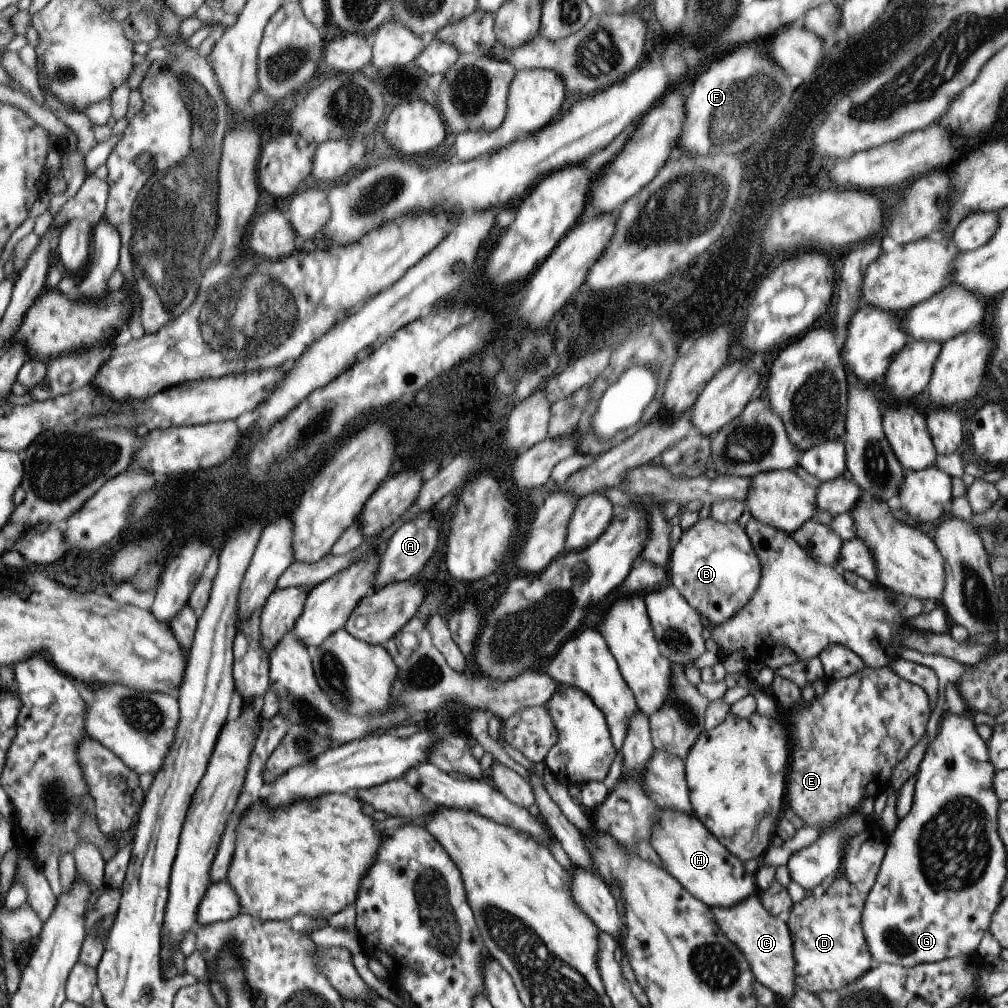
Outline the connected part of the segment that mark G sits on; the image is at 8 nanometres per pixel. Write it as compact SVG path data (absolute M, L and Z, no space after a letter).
M944 707L943 713L937 724L935 738L926 747L925 754L914 774L914 793L910 810L901 818L893 832L887 837L885 852L880 862L873 886L864 897L865 904L862 908L862 931L867 952L874 964L887 963L911 968L919 963L937 963L943 959L952 959L959 955L975 953L977 945L983 934L988 930L991 915L1003 898L1000 893L1000 884L1004 884L1006 848L1001 844L996 831L996 814L999 799L992 789L992 776L996 770L989 762L986 744L975 731L975 726L969 713L953 714Z

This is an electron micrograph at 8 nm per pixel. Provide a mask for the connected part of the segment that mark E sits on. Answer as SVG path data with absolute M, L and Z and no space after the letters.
M887 667L871 670L871 678L862 678L862 673L857 672L849 677L827 678L826 681L825 694L811 700L809 706L789 709L789 738L793 744L783 800L785 807L801 820L802 826L819 829L819 832L833 827L839 820L849 817L851 812L857 814L855 808L859 807L863 798L873 798L885 792L896 764L924 736L925 724L932 709L921 687L900 679Z

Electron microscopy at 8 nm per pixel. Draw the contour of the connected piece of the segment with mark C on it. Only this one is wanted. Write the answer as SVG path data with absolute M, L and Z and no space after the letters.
M751 893L730 907L711 907L709 912L725 938L745 957L754 980L768 988L773 995L789 998L796 989L793 982L794 960L791 937L786 924L770 915L760 903L759 895Z

